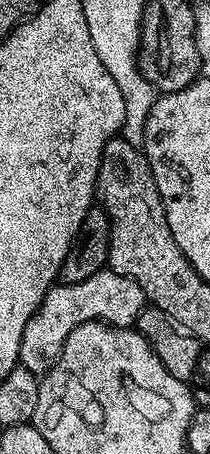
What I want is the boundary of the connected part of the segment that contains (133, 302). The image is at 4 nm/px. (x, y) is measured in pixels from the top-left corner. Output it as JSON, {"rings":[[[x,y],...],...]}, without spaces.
{"rings":[[[102,269],[94,272],[87,280],[78,280],[78,284],[60,282],[44,293],[39,308],[30,316],[26,332],[22,332],[22,348],[19,365],[37,376],[47,374],[52,363],[60,357],[66,336],[87,322],[106,322],[110,326],[135,327],[136,318],[143,312],[146,299],[142,288],[118,272]]]}

